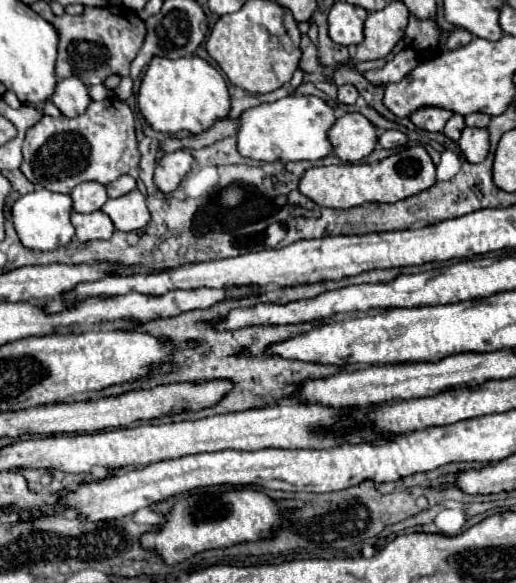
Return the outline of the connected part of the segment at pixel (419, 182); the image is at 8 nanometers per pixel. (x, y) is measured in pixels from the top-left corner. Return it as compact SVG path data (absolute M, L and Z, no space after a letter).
M406 147L378 163L342 163L330 167L312 167L298 183L298 191L310 201L332 209L350 209L368 201L396 203L416 195L436 183L436 167L424 147Z

